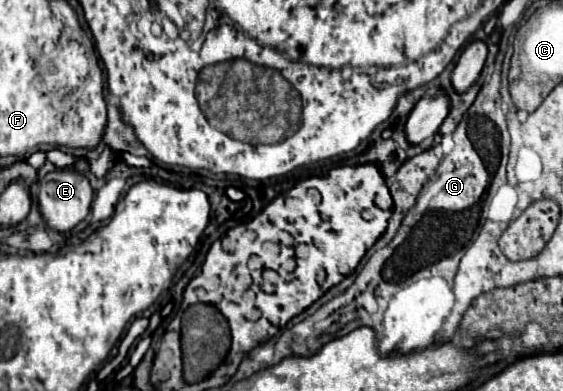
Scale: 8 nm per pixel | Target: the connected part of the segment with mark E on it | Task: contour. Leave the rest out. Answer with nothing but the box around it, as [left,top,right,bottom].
[39,168,93,232]

